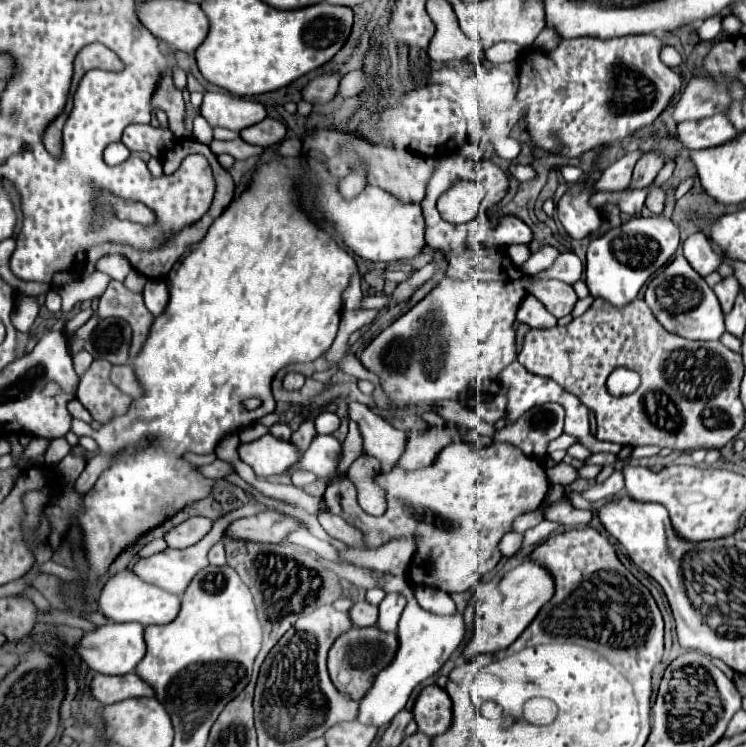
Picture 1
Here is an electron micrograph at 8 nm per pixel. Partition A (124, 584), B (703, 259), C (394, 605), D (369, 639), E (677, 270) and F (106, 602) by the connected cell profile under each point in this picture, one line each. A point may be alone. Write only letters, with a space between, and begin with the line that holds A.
A F
B
C
D
E

